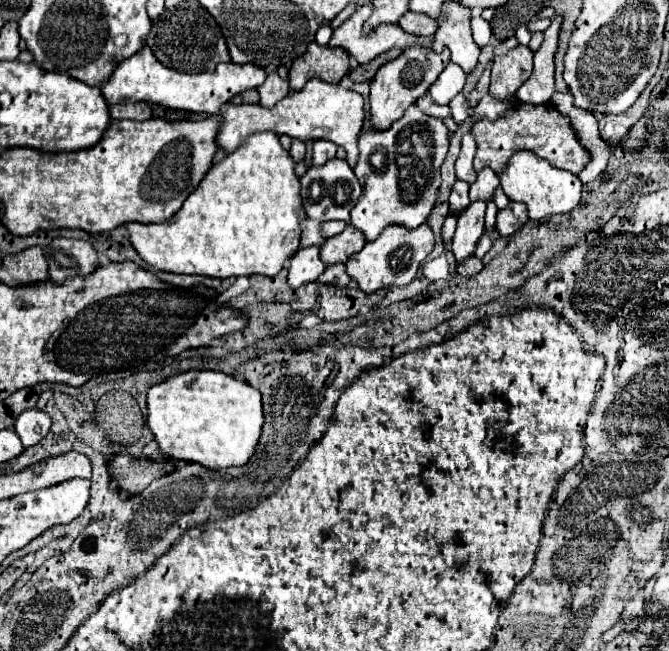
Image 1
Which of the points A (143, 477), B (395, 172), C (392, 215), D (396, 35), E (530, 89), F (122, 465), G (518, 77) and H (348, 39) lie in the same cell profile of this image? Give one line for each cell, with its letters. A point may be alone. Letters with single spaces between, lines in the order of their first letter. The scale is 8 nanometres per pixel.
A F
B C
D H
E
G

